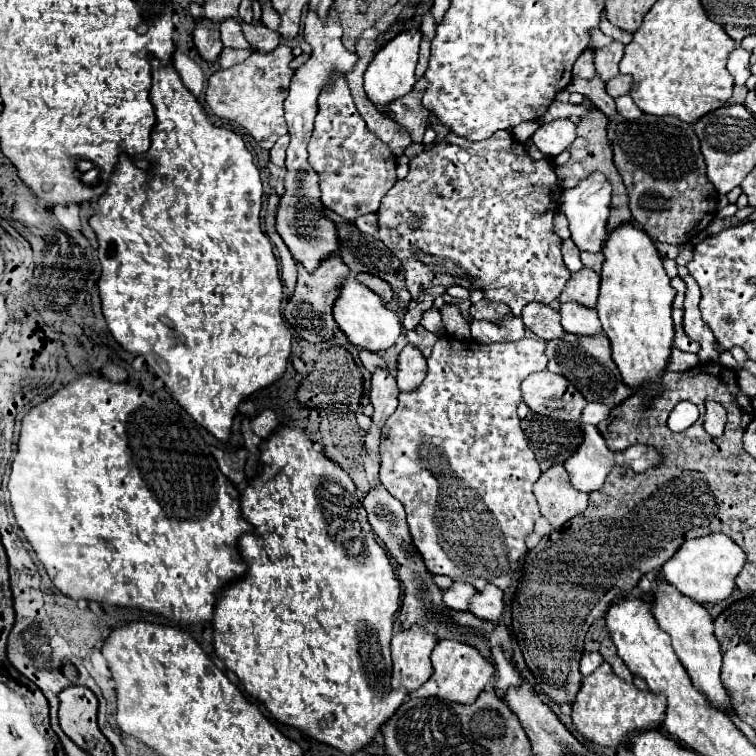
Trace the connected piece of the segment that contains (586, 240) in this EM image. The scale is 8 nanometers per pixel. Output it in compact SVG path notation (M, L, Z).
M601 173L589 175L585 181L581 181L577 187L563 191L559 209L569 219L571 239L581 251L601 251L603 239L607 237L607 217L609 217L609 203L611 203L611 185Z

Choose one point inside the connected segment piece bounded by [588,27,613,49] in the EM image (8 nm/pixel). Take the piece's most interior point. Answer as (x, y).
(598, 40)

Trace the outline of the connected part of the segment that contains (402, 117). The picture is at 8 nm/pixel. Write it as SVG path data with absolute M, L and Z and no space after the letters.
M423 77L403 99L397 99L391 103L391 112L395 113L395 121L409 131L413 143L423 143L423 133L427 129L429 111L421 105L425 87L427 87L427 81Z

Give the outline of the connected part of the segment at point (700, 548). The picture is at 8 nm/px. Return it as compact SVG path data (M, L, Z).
M715 533L699 539L689 539L687 543L683 543L679 551L661 567L661 571L665 579L683 595L691 597L697 603L715 605L731 595L731 591L735 589L735 577L743 569L743 563L745 555L741 547L733 539L727 539L727 535Z

